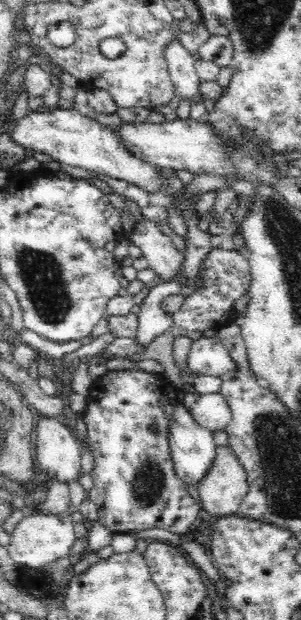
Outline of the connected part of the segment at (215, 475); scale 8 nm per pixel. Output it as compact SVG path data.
M228 445L218 447L216 457L207 475L197 484L202 510L210 518L239 514L239 504L242 503L247 488L247 475L244 467L238 461L238 456Z

